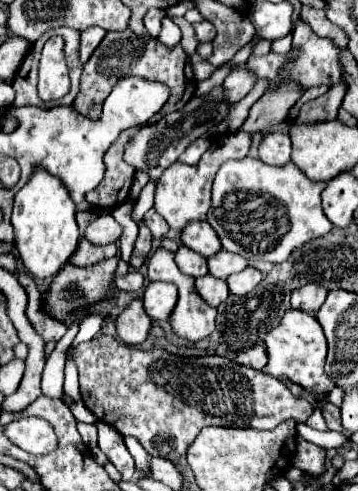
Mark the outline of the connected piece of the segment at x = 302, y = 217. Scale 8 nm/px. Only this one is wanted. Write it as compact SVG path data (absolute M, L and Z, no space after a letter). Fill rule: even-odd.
M251 156L229 160L215 176L213 204L207 222L217 232L225 250L277 264L287 260L297 246L321 238L333 228L321 210L319 194L323 188L323 182L309 180L293 162L287 162L285 166L269 166ZM275 218L277 226L273 224L273 228L269 228L267 224Z

